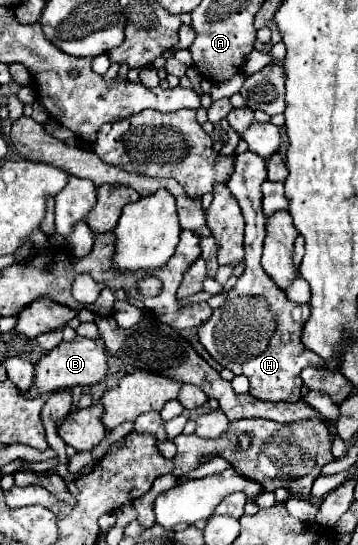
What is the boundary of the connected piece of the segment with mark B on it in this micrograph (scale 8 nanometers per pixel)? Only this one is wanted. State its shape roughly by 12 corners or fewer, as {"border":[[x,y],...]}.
{"border":[[99,339],[59,343],[35,365],[31,395],[107,377]]}

